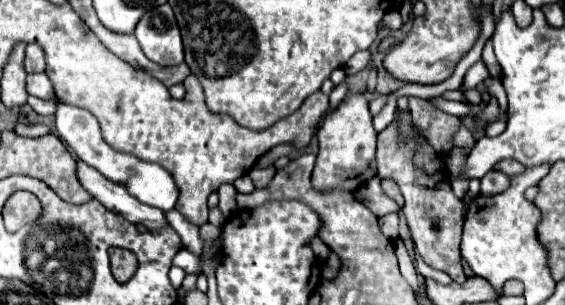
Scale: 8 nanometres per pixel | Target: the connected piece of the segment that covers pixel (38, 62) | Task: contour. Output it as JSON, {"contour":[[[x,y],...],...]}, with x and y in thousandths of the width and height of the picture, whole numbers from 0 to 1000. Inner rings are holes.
{"contour":[[[46,151],[42,223],[46,223],[46,236],[50,236],[50,243],[60,243],[60,236],[78,236],[78,223],[81,223],[78,184],[57,184],[57,151]]]}

